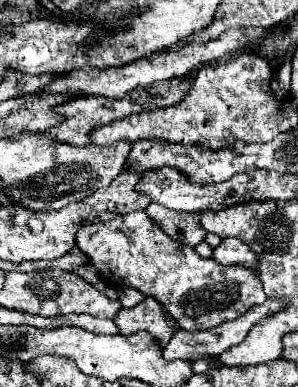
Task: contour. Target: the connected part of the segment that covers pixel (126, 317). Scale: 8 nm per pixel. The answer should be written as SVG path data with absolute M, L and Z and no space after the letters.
M145 298L145 302L129 310L121 308L117 316L113 318L113 322L119 328L119 334L131 334L131 332L141 332L141 330L149 332L159 342L161 348L169 344L173 330L177 328L177 322L167 318L161 310L161 304L151 298Z

